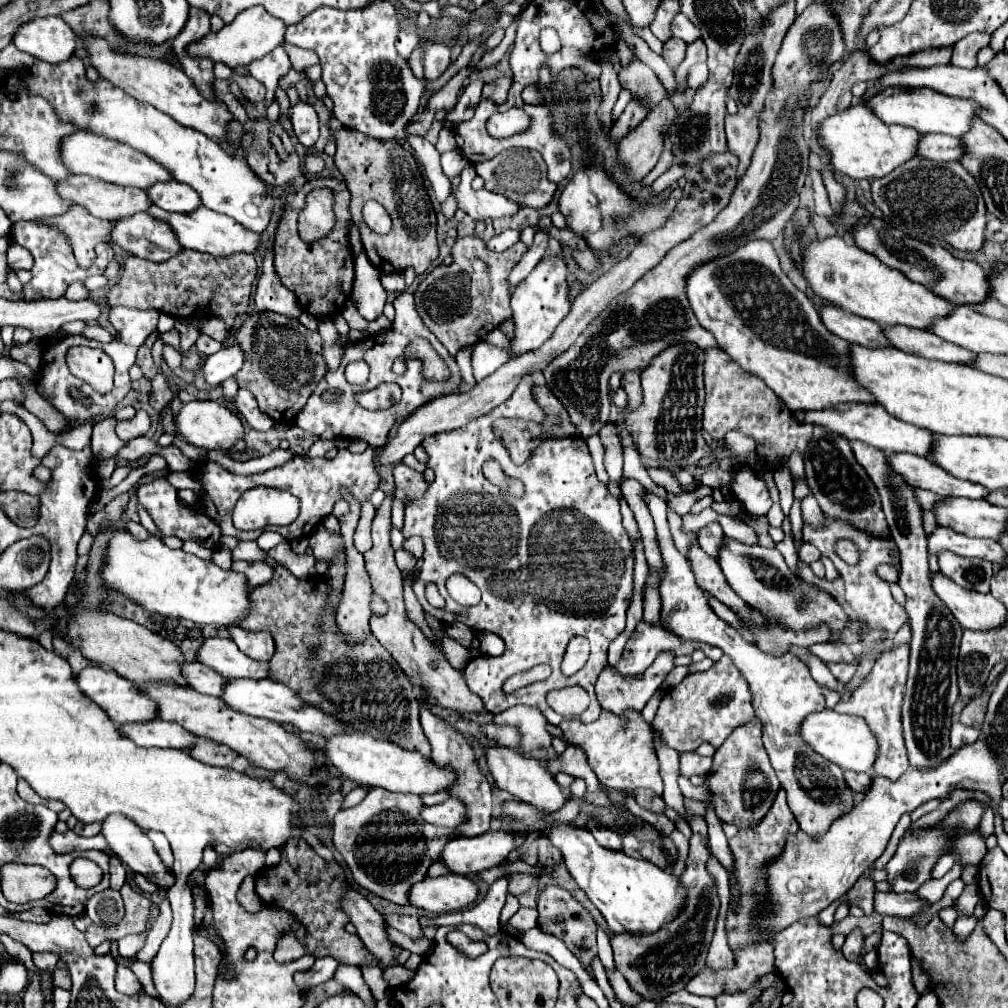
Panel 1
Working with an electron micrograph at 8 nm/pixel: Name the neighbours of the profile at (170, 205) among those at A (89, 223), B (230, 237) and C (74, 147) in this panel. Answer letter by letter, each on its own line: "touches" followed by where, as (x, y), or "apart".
A: apart
B: touches (176, 212)
C: touches (159, 182)

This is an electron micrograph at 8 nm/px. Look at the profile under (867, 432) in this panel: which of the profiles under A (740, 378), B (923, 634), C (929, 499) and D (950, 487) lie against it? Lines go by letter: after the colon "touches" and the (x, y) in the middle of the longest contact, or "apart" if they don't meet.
A: touches (802, 421)
B: touches (871, 445)
C: apart
D: touches (911, 453)

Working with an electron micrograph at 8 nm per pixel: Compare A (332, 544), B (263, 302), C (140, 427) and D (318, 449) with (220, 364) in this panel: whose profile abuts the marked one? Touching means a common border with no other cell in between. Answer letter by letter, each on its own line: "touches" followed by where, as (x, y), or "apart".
A: apart
B: apart
C: apart
D: apart

